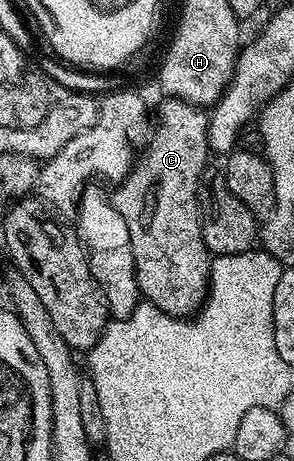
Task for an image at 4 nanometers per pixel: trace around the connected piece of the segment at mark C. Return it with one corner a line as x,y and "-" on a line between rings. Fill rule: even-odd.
180,99
162,102
155,132
127,178
114,188
113,202
129,225
140,296
165,313
190,317
206,303
211,282
213,256
203,240
199,205
201,180
209,167
209,115
204,108

